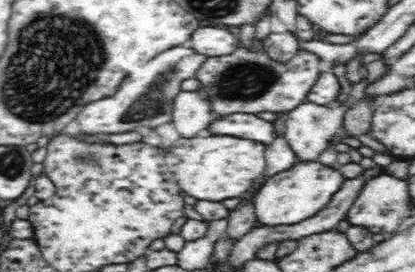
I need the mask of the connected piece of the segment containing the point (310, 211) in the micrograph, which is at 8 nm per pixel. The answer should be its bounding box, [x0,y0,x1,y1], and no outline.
[252,160,345,226]

